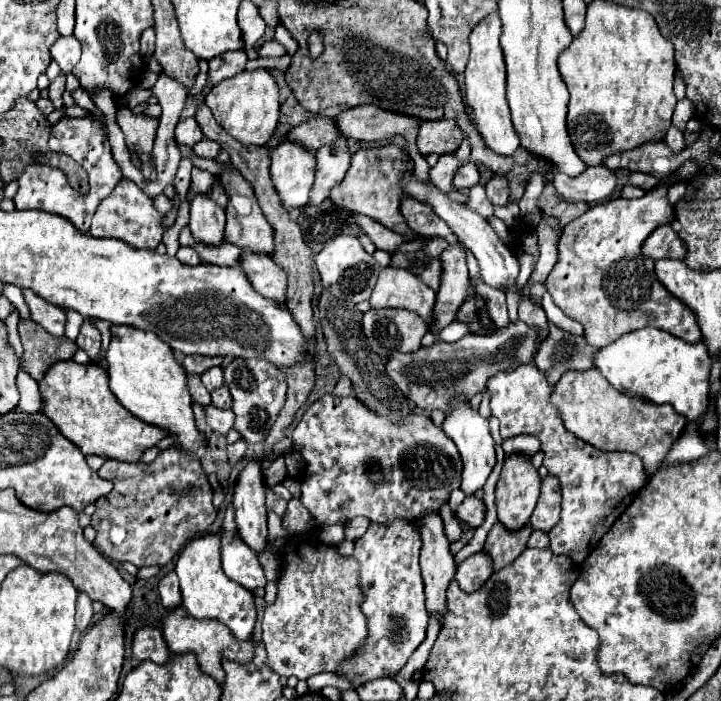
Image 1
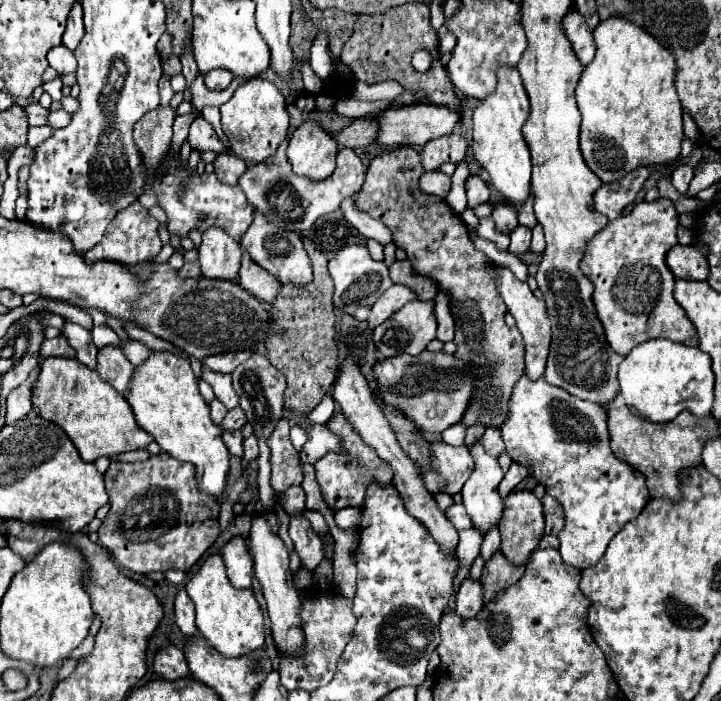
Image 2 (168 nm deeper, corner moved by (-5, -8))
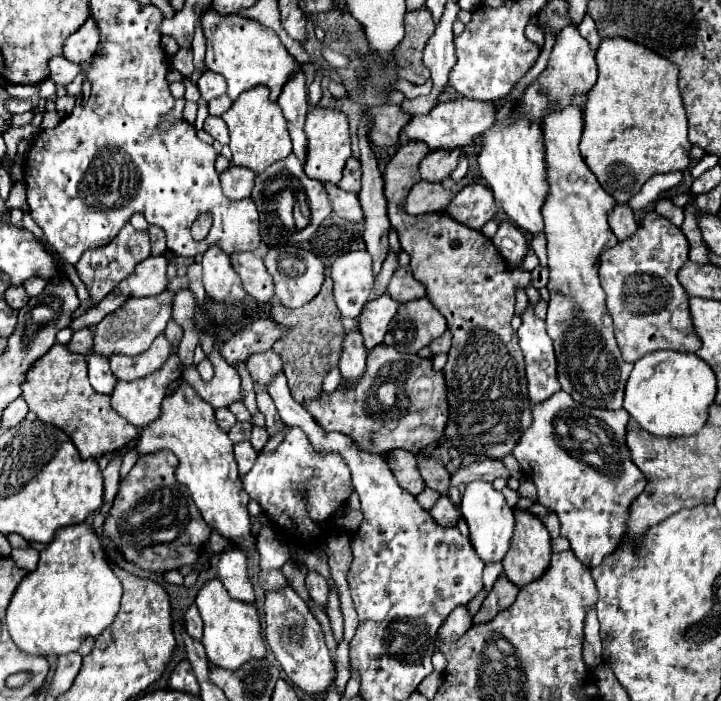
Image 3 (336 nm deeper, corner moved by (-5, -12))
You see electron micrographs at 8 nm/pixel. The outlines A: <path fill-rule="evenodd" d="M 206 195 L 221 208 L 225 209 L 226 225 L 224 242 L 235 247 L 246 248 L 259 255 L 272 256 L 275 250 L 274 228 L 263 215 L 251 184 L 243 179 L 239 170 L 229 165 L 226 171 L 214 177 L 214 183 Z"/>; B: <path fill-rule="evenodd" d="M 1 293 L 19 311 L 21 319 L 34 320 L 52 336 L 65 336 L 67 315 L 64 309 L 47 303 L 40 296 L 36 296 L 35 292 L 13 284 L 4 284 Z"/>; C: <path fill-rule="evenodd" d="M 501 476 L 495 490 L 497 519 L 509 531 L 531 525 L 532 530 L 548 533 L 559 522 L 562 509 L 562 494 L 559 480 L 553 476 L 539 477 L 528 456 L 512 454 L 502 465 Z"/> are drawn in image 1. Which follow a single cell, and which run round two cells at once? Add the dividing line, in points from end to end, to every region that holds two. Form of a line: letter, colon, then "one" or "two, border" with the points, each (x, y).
A: two, border (220, 175), (219, 178), (228, 198), (225, 209)
B: two, border (24, 289), (23, 298), (29, 308), (29, 315), (32, 318)
C: two, border (542, 480), (539, 484), (538, 500), (529, 518), (530, 524)

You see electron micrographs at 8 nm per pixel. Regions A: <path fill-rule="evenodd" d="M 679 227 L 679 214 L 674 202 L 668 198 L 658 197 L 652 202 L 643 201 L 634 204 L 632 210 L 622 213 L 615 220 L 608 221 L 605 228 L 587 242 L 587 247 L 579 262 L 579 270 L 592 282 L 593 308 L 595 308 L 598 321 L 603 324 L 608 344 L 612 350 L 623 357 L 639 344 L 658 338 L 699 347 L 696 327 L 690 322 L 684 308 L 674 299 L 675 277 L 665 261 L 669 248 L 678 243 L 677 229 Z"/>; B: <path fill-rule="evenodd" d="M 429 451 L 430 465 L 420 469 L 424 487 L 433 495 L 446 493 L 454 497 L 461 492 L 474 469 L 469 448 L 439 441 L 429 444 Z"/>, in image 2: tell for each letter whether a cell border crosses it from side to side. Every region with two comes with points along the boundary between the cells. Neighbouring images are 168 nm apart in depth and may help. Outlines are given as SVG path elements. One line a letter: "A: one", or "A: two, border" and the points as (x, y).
A: one
B: one

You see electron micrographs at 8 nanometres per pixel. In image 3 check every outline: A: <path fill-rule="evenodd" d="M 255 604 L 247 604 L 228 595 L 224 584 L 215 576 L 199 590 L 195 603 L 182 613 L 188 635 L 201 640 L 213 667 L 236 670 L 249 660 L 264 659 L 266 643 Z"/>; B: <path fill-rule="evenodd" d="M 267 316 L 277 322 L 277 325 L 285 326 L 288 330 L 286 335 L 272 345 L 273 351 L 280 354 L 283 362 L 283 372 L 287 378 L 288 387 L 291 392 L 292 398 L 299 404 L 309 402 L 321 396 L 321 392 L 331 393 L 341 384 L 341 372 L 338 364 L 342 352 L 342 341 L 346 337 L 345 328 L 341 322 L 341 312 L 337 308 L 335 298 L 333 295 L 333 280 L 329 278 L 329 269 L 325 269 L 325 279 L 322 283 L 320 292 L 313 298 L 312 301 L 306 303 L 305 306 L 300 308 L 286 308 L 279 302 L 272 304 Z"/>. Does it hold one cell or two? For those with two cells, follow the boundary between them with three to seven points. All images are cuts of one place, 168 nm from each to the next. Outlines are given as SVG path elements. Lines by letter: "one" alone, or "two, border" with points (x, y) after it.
A: two, border (195, 603), (202, 621), (201, 639)
B: two, border (337, 367), (330, 370), (323, 378), (321, 384), (323, 390)

